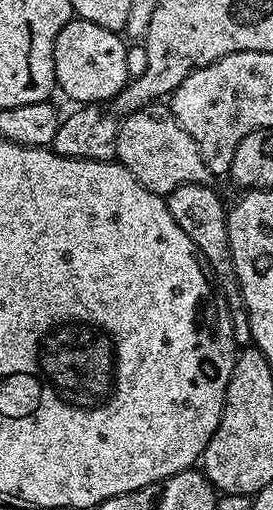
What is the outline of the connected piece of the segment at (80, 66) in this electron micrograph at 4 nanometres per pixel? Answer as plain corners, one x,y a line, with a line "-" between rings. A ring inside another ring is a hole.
74,18
59,30
59,38
55,38
53,61
55,62
56,87
61,88
77,100
78,105
104,105
118,96
129,83
131,77
127,72
128,47
122,37
111,30
103,30
103,26
95,26
95,22
87,22

